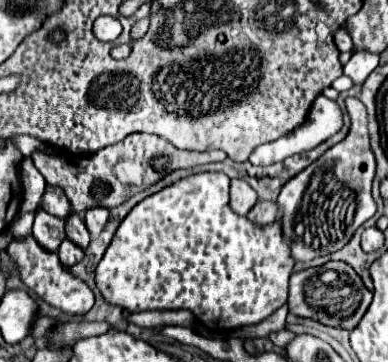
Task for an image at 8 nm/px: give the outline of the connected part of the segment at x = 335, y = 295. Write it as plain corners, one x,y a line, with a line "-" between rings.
330,260
324,266
306,268
290,276
288,308
296,316
304,316
328,326
352,330
368,310
370,302
372,302
372,292
366,290
362,278
354,272
354,268
350,268
350,264
340,260

